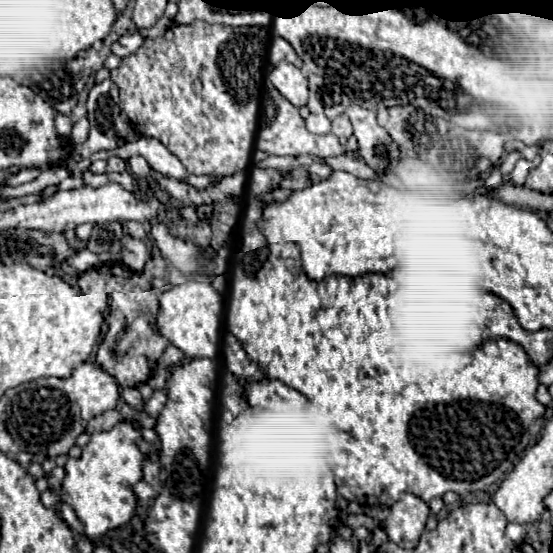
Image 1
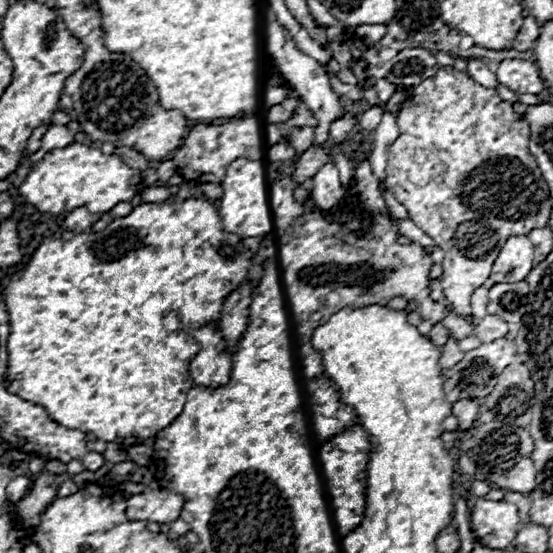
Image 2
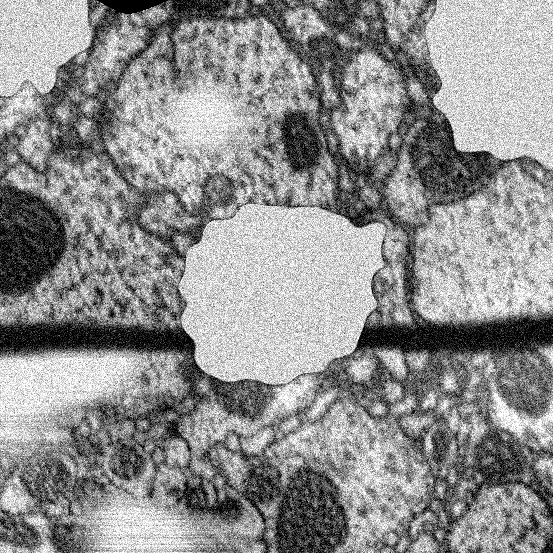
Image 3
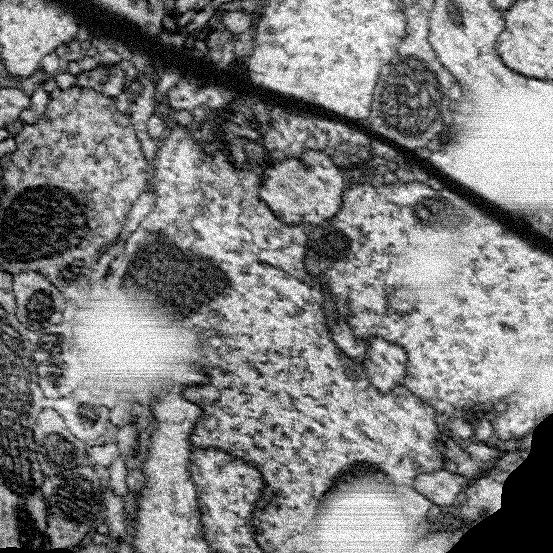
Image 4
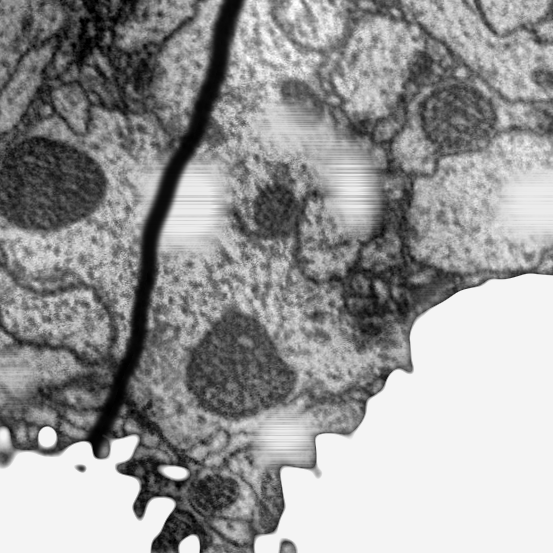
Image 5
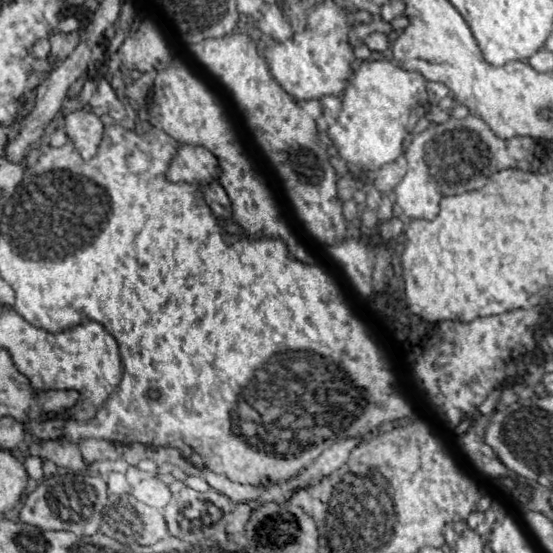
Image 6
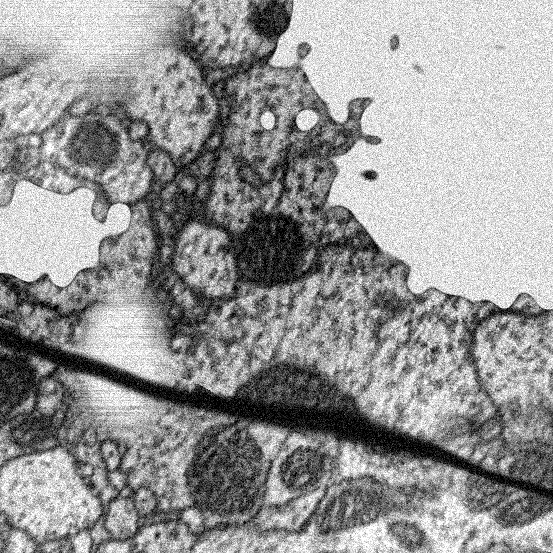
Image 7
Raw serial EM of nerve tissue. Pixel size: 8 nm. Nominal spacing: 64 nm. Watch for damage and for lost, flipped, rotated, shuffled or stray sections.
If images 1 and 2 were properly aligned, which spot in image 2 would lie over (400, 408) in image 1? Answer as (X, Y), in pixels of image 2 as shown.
(258, 461)

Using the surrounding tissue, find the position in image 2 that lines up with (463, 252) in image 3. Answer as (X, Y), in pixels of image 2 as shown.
(203, 70)

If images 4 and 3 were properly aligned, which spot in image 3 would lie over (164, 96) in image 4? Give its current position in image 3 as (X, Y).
(419, 378)

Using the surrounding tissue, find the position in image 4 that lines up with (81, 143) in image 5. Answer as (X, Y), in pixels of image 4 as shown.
(401, 479)

